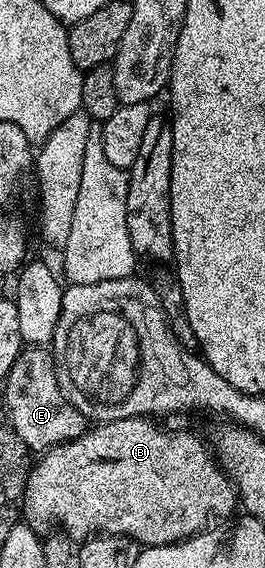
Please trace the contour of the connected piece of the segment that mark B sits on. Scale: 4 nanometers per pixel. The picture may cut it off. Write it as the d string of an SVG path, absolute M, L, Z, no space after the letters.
M148 417L102 422L70 442L44 451L29 471L23 499L24 521L37 528L60 528L73 540L84 540L98 532L126 534L146 547L180 542L232 519L233 509L239 506L237 487L221 469L212 449L185 430L164 430L153 422Z

